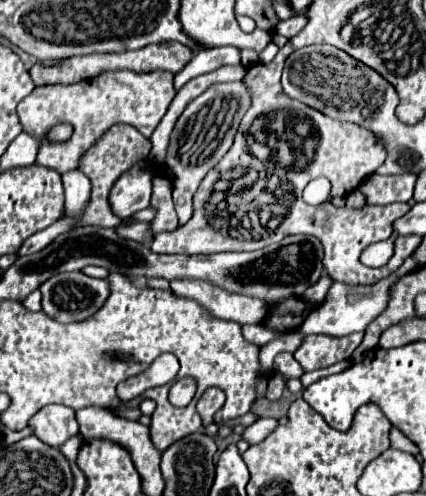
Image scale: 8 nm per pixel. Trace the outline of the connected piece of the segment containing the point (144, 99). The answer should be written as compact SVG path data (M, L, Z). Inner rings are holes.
M119 70L101 74L95 80L83 80L69 86L39 86L19 102L17 116L23 132L35 136L41 142L37 152L37 164L63 174L67 170L75 170L81 154L91 144L95 144L113 124L131 124L149 138L163 114L167 112L173 96L175 90L171 72L155 70L147 74L135 74L129 70ZM57 124L71 124L73 136L65 142L47 140L47 132L51 132L51 128Z

